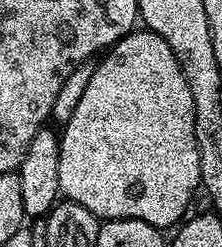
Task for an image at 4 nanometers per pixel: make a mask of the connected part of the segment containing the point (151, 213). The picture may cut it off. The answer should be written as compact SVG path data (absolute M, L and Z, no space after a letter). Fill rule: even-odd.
M145 28L135 29L133 32L115 42L109 50L101 55L100 61L94 66L92 76L88 80L88 88L84 88L84 96L80 96L80 104L76 104L76 112L72 112L72 120L61 127L58 151L60 152L60 194L63 199L84 204L88 212L92 212L99 220L111 218L135 218L144 220L148 224L159 228L177 227L183 221L186 209L194 198L194 189L199 189L202 177L200 176L200 152L196 148L194 135L194 109L192 108L192 92L188 92L188 84L184 80L184 72L172 56L172 48L160 40L152 31Z

